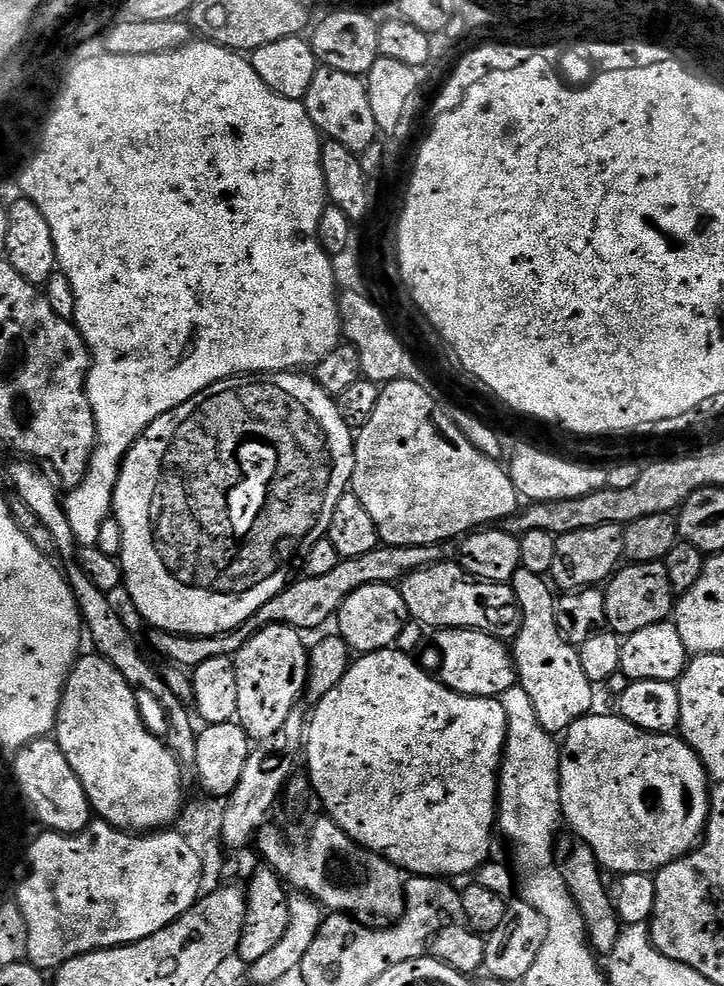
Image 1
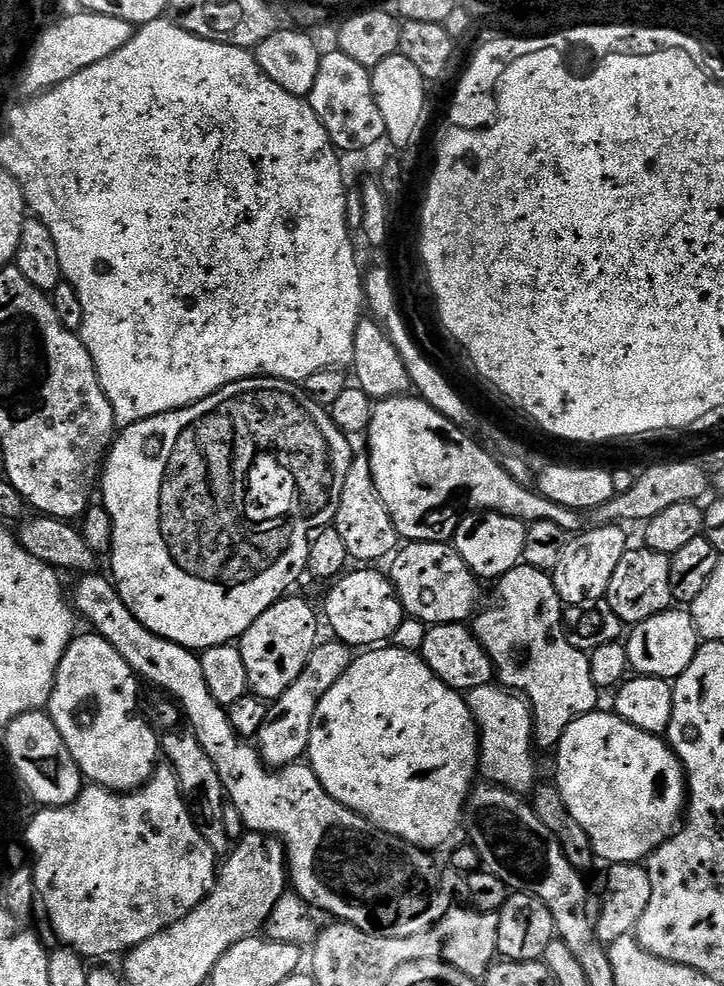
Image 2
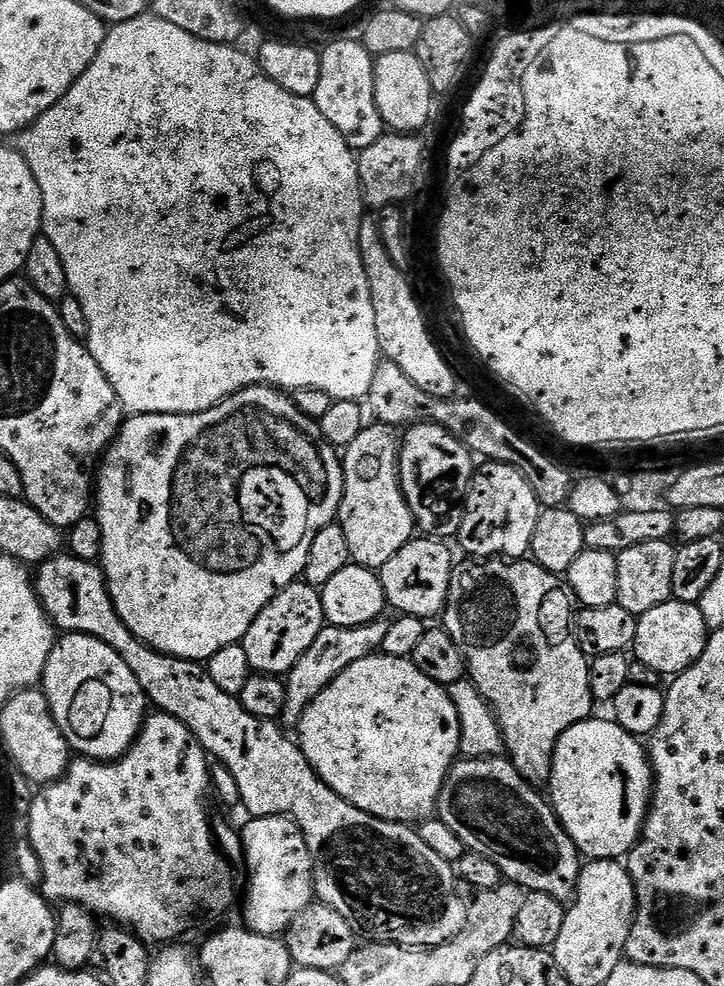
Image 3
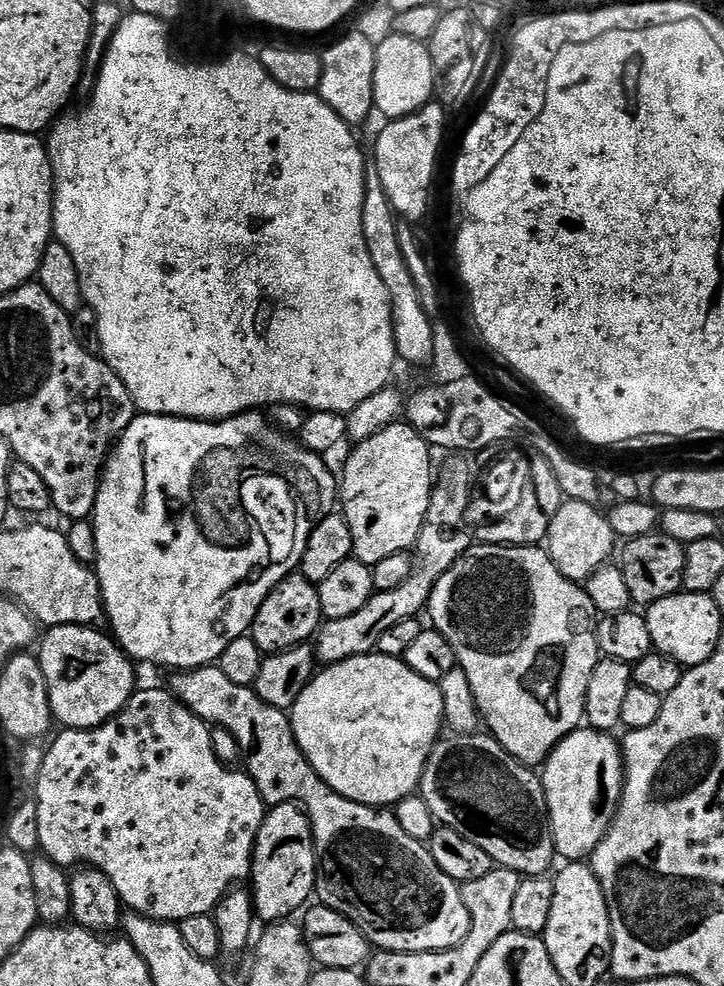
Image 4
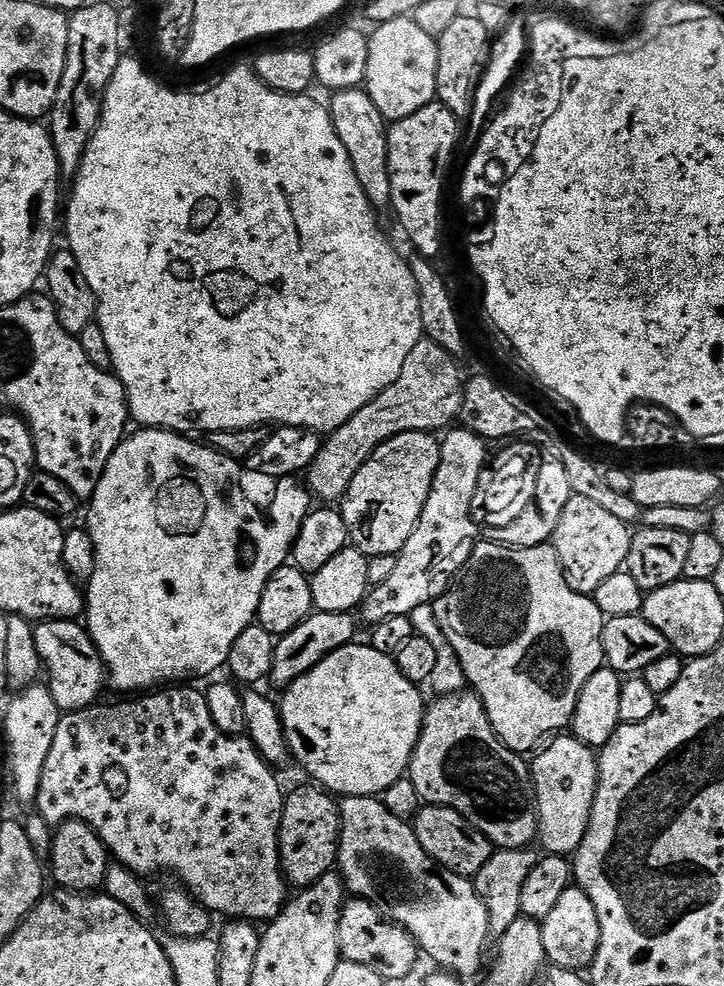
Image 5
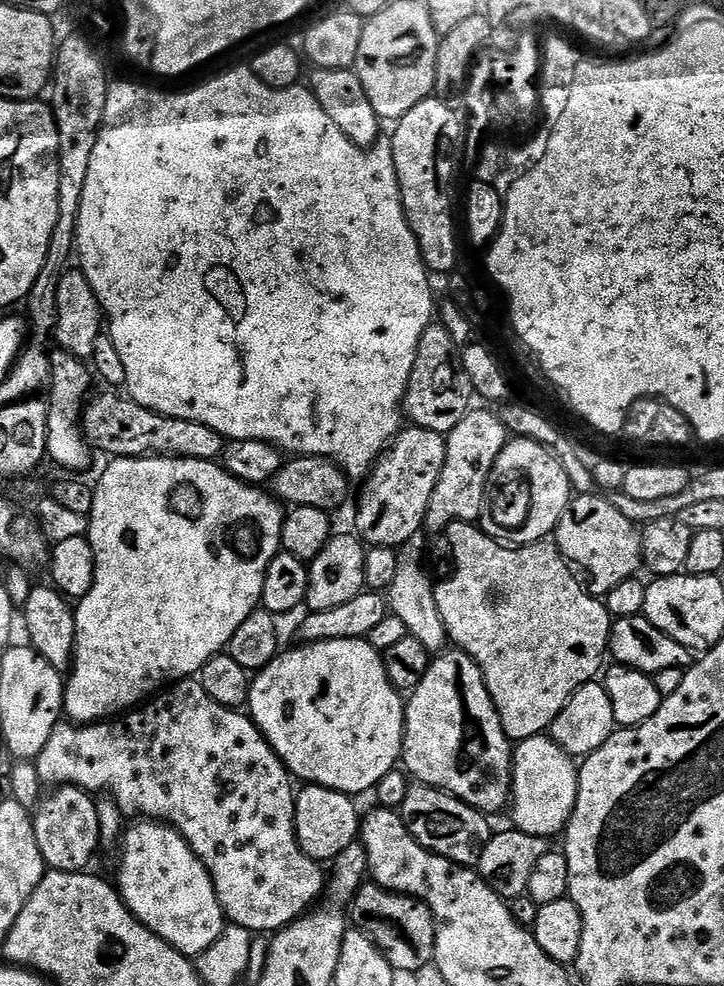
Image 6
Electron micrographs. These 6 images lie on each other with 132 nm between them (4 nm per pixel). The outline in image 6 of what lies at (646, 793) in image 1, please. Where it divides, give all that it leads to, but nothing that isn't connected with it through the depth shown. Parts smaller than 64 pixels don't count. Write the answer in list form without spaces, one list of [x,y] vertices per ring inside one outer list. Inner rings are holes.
[[[541,734],[519,741],[512,753],[511,827],[531,836],[559,837],[574,814],[579,781],[577,761],[563,752],[551,735]]]

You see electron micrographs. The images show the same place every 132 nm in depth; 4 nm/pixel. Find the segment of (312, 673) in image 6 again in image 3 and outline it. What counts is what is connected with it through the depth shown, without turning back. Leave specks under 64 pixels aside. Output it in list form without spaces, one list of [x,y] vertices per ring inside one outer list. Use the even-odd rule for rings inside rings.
[[[377,654],[354,662],[354,666],[346,666],[306,706],[298,731],[304,757],[334,794],[374,818],[405,826],[429,819],[437,811],[448,771],[461,755],[458,710],[454,710],[447,687],[434,682],[434,678],[426,678],[411,658],[403,660]]]

